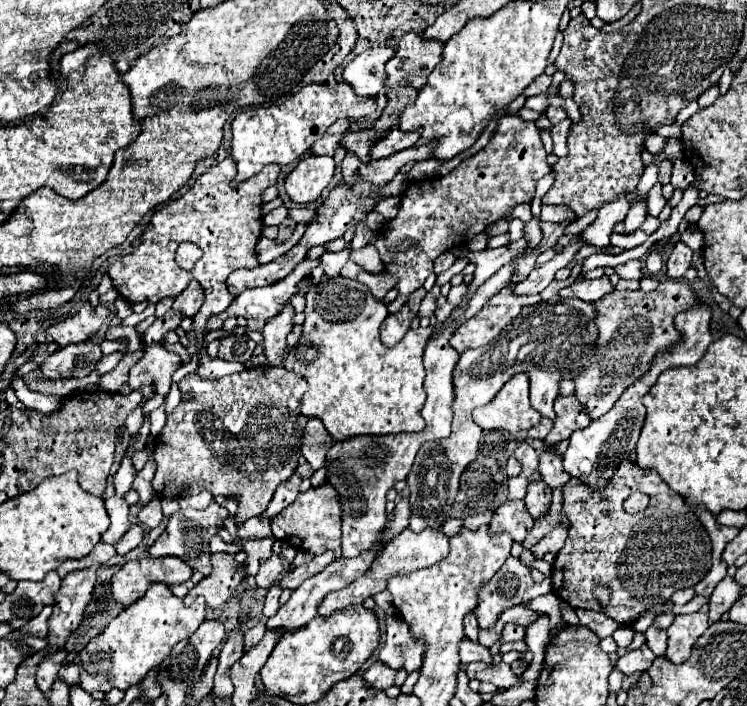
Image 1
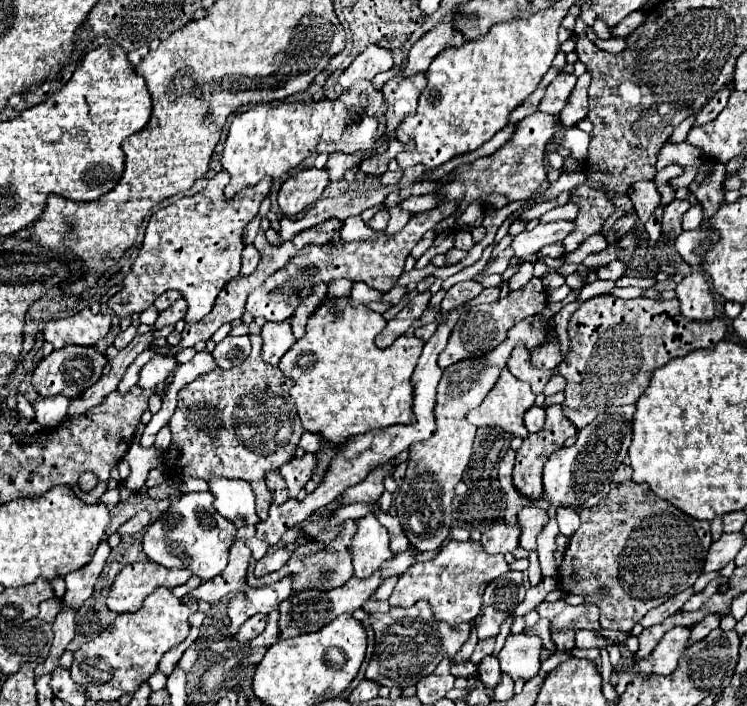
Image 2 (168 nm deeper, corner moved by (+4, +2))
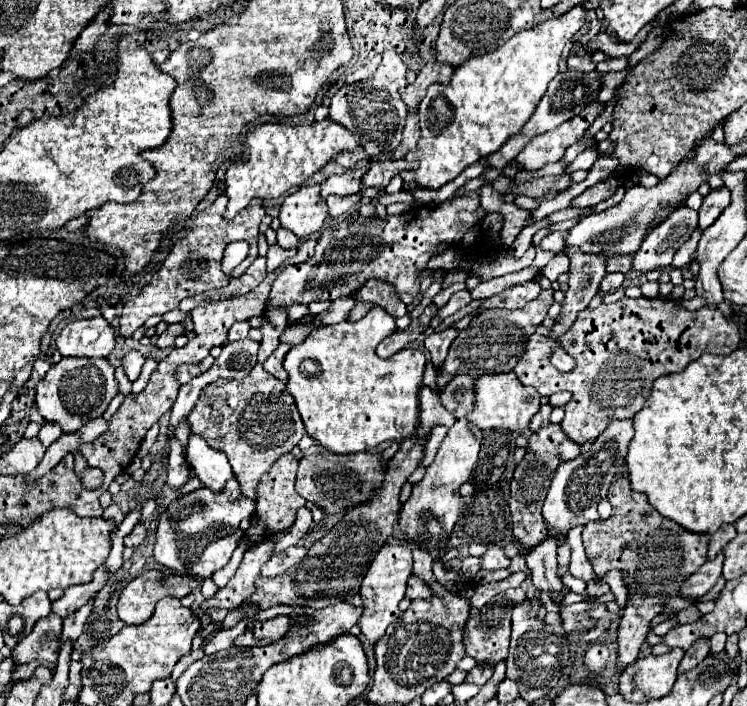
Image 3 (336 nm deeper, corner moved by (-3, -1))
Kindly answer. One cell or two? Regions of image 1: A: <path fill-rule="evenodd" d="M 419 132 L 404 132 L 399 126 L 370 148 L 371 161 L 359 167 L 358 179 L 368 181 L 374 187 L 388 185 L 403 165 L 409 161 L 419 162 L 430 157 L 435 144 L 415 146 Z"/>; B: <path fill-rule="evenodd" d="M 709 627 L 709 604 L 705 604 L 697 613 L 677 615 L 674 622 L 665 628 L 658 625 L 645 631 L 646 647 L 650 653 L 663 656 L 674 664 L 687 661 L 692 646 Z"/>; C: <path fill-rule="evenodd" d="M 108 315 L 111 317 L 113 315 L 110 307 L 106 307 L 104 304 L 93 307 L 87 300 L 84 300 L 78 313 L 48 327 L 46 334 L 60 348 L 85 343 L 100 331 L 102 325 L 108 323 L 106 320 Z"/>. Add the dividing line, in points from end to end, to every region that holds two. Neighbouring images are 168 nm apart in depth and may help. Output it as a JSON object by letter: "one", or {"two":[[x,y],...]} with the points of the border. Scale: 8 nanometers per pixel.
{"A":{"two":[[414,146],[408,146],[383,158],[371,160]]},"B":{"two":[[666,629],[666,647],[663,656]]},"C":"one"}

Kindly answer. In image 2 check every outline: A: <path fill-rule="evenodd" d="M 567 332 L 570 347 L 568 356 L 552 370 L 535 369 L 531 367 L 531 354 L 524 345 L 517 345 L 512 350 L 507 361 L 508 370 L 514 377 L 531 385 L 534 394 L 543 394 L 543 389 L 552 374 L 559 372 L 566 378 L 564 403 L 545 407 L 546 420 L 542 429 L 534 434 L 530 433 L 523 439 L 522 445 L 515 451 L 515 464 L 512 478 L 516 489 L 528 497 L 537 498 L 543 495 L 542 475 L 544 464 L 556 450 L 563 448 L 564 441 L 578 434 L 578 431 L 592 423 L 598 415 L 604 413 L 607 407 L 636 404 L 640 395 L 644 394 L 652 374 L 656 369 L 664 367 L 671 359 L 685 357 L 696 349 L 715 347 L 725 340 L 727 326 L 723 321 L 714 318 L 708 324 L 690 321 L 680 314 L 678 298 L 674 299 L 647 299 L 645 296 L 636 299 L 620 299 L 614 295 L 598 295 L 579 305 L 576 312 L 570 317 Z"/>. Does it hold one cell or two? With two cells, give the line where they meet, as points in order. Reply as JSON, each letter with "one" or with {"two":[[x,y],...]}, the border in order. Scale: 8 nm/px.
{"A":{"two":[[562,404],[565,416],[578,430]]}}

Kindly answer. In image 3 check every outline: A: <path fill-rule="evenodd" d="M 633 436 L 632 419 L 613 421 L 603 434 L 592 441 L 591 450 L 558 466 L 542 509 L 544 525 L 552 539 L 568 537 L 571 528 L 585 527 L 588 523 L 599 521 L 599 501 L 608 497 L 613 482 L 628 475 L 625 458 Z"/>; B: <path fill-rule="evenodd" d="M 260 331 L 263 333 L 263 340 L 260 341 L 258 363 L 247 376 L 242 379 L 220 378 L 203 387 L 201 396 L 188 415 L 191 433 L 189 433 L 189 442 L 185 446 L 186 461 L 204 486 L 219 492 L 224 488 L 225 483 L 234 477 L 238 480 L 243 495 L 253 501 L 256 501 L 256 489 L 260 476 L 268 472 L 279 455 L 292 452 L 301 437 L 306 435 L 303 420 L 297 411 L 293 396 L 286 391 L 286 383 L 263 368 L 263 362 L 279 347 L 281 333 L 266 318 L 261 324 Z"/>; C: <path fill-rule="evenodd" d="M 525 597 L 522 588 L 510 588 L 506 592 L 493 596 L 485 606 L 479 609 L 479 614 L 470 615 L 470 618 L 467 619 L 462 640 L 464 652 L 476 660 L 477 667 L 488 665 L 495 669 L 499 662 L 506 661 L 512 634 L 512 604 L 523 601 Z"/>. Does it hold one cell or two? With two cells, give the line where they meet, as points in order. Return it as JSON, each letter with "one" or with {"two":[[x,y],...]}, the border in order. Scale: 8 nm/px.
{"A":"one","B":{"two":[[191,431],[197,433],[212,448],[221,451],[226,456],[234,476]]},"C":"one"}

